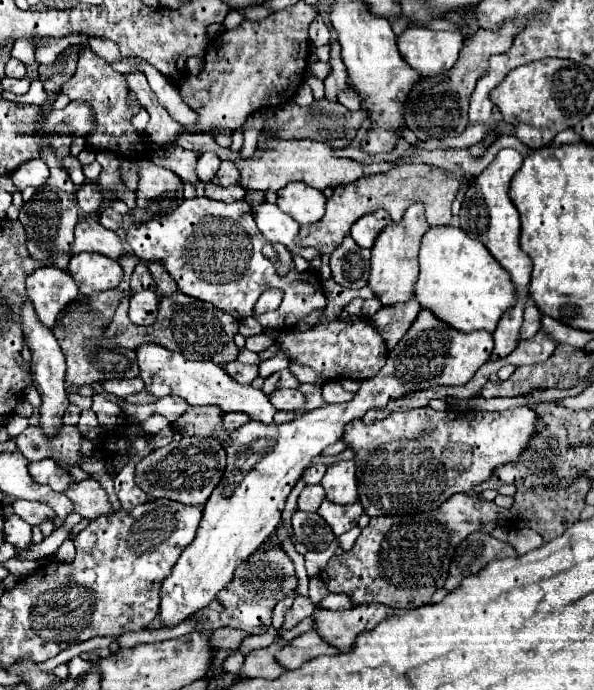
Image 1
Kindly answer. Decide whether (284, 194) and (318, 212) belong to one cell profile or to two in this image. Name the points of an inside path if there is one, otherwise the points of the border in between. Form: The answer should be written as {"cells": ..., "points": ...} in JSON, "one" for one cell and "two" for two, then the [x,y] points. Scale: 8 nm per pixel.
{"cells":"one","points":[[291,189]]}

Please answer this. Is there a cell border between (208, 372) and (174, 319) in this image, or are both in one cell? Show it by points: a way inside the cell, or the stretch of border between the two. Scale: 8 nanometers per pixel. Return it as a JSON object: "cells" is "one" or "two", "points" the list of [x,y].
{"cells":"two","points":[[136,351],[144,344],[157,344],[172,350],[172,352],[182,353],[187,359],[193,361],[212,361],[214,364],[223,366]]}

